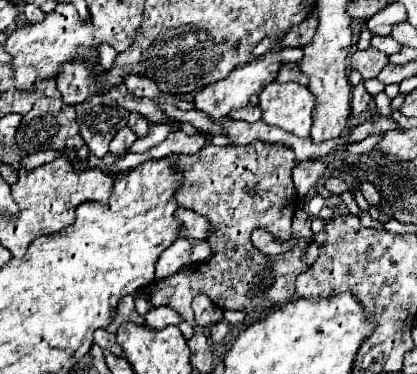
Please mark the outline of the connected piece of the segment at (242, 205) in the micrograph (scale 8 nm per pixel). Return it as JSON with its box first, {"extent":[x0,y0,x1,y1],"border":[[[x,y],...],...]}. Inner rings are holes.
{"extent":[141,142,311,324],"border":[[[253,142],[249,146],[207,144],[197,154],[171,154],[169,162],[181,172],[181,182],[173,198],[177,206],[189,208],[209,220],[211,236],[207,242],[211,244],[213,254],[201,264],[175,272],[169,276],[167,284],[165,278],[147,284],[141,292],[147,294],[151,304],[169,306],[191,324],[191,298],[195,294],[205,294],[221,310],[243,310],[247,314],[293,300],[295,278],[311,268],[305,262],[309,242],[293,238],[291,232],[291,218],[299,204],[299,196],[291,180],[295,154],[285,146],[267,142]],[[255,228],[267,230],[281,242],[291,240],[293,250],[275,258],[265,256],[251,242],[251,232]],[[265,268],[271,270],[271,286],[263,286],[261,276],[265,274]],[[253,288],[257,288],[255,296],[251,296]]]}

